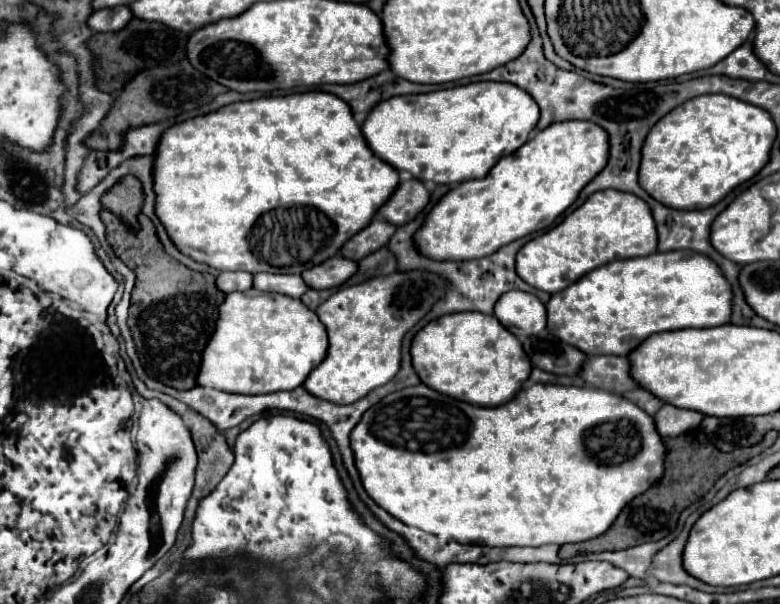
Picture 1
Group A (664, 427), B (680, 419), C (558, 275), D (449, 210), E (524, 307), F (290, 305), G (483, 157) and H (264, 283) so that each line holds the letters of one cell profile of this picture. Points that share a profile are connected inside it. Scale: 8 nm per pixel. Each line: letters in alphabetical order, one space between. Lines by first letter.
A B
C
D
E
F
G
H

